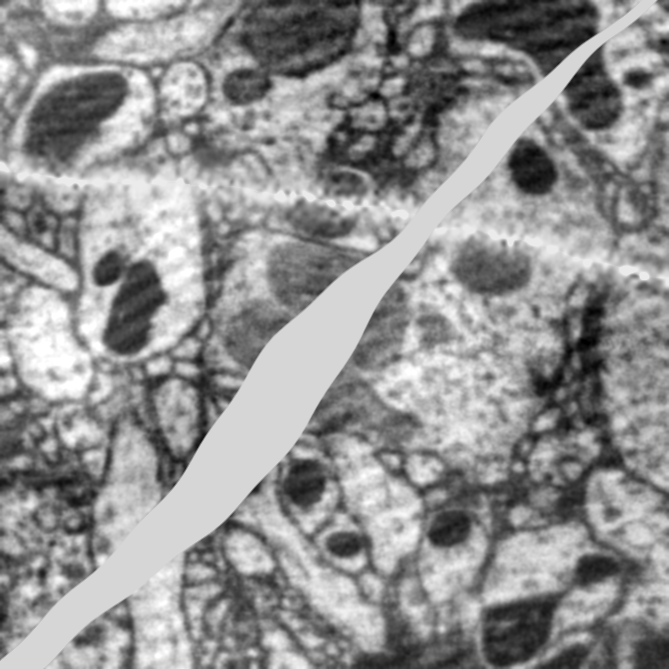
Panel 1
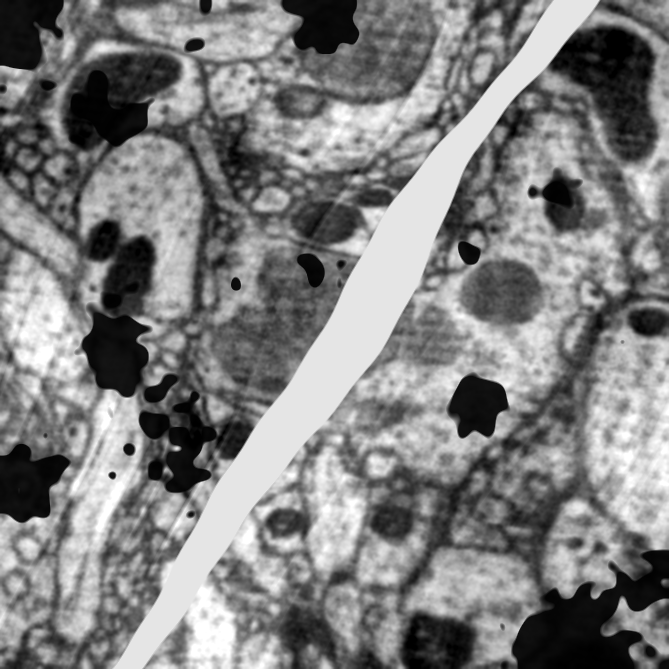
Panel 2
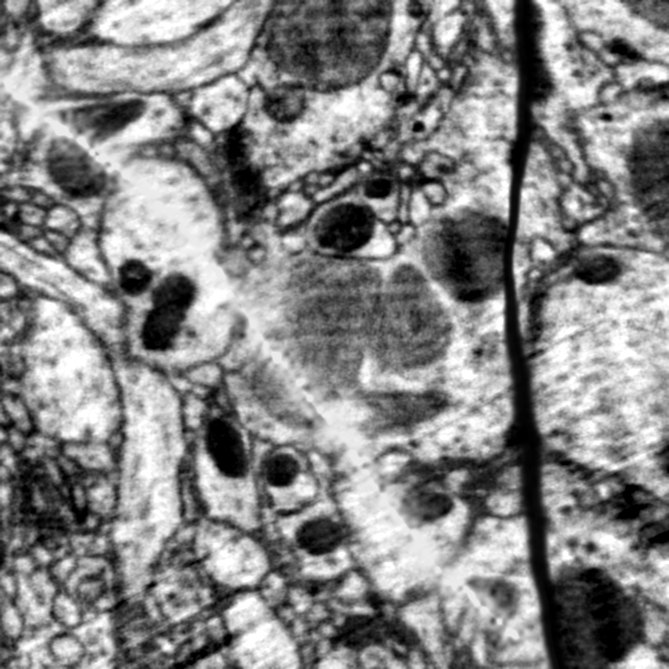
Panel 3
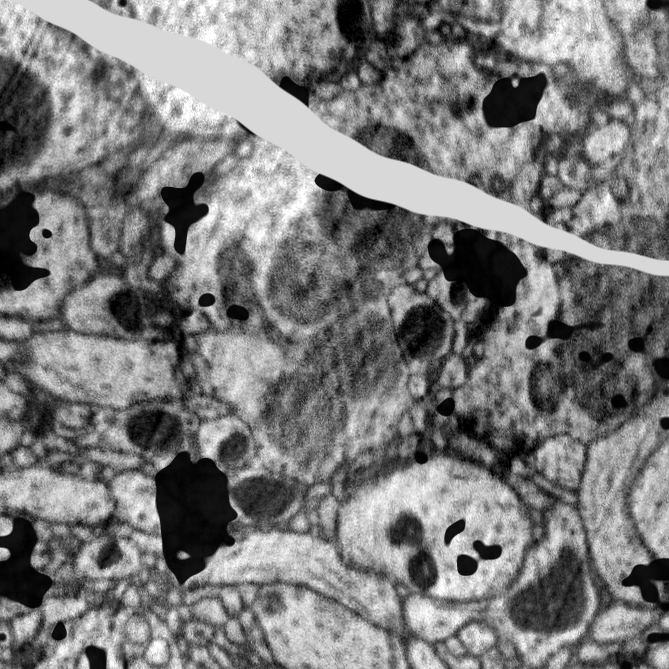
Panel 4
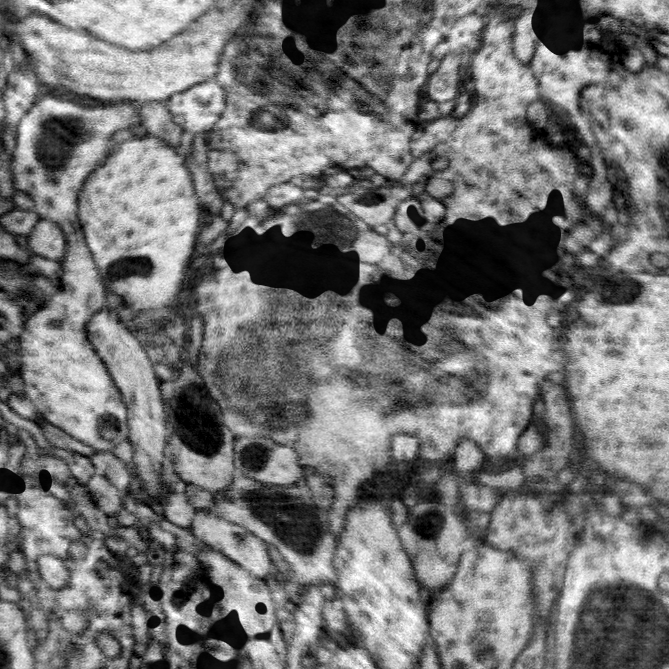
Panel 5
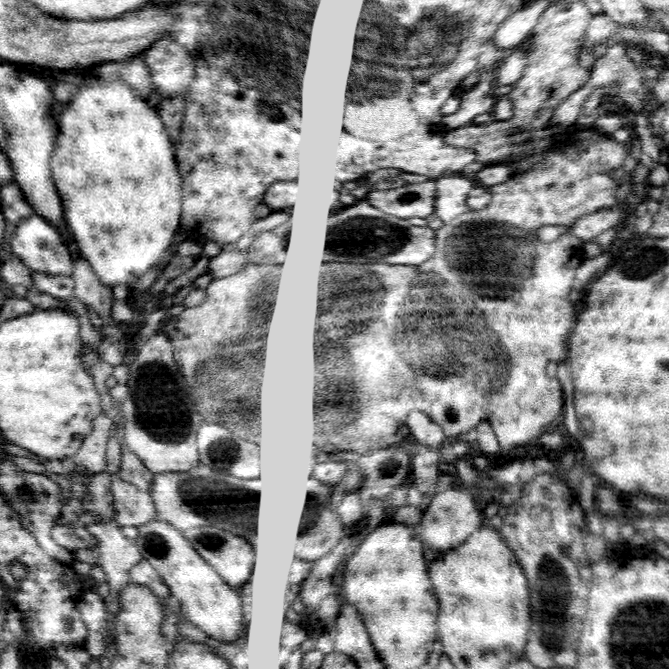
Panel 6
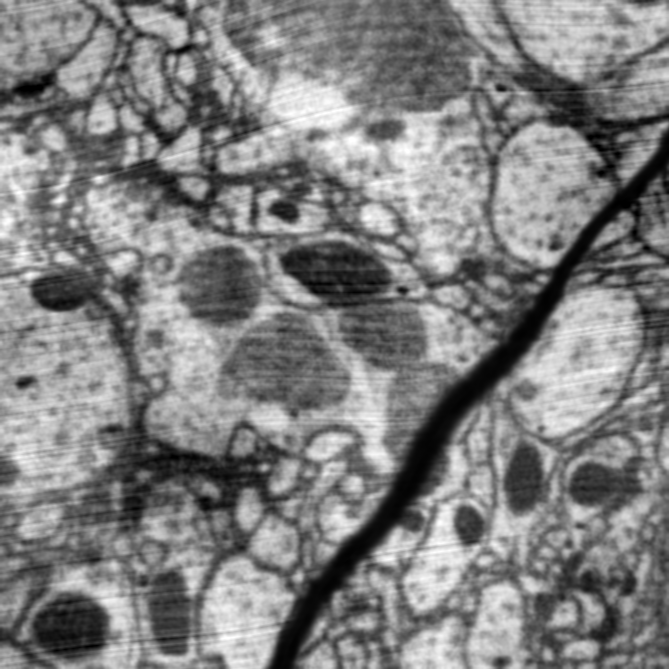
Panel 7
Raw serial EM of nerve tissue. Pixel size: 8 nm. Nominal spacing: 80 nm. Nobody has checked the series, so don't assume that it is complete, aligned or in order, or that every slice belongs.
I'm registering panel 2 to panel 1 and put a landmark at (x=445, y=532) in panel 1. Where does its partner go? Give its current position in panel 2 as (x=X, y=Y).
(x=386, y=525)

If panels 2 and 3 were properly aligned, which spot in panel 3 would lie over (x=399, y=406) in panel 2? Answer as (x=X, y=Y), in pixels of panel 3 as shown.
(x=396, y=401)

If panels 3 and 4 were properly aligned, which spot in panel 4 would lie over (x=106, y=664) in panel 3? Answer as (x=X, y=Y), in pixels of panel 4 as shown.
(x=71, y=628)

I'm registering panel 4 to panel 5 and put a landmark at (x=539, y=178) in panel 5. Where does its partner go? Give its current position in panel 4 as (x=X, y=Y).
(x=452, y=81)

